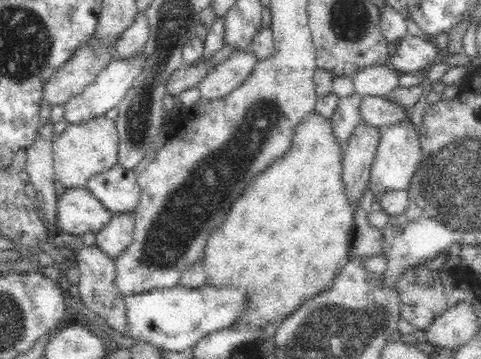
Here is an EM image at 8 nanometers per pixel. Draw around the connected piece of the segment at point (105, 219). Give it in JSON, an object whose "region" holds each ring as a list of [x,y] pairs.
{"region":[[[86,187],[65,189],[56,210],[59,229],[73,235],[97,233],[113,219],[113,213]]]}

